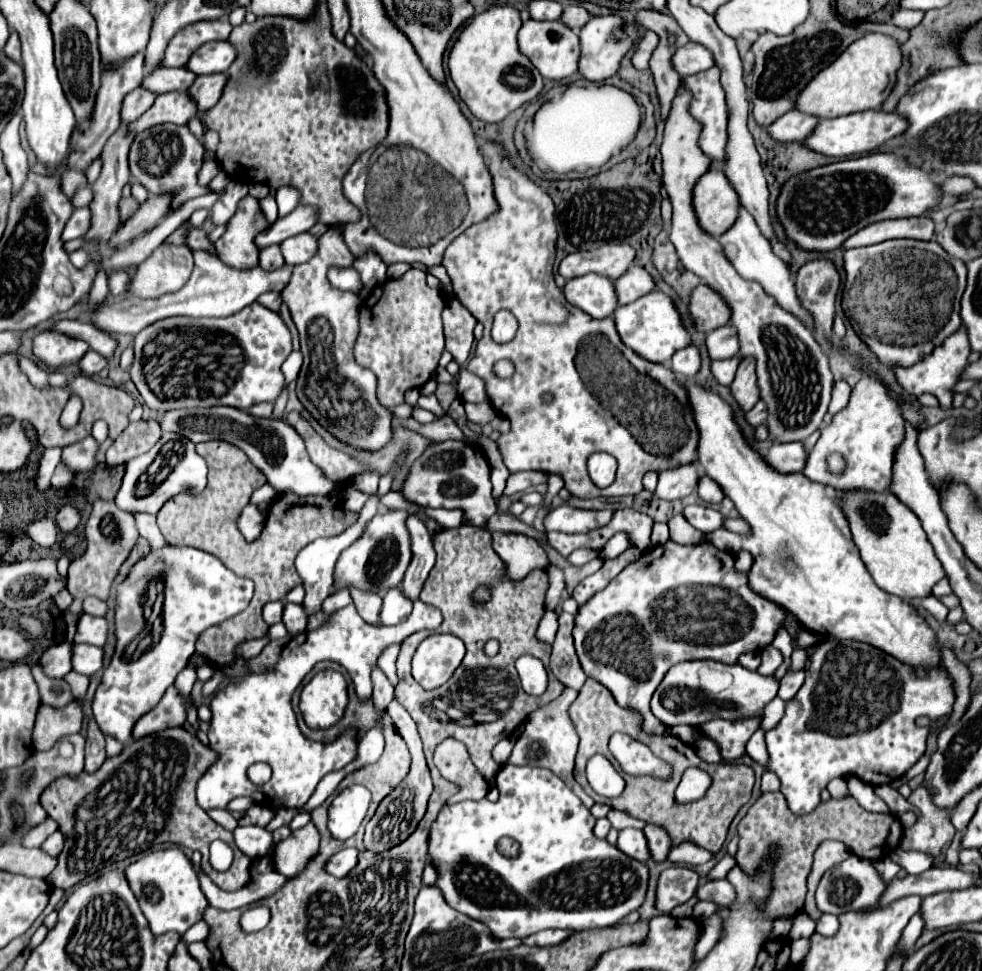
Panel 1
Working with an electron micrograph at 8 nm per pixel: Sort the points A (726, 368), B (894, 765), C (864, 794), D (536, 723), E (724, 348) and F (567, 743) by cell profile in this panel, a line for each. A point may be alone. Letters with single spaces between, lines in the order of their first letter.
A
B
C
D F
E

